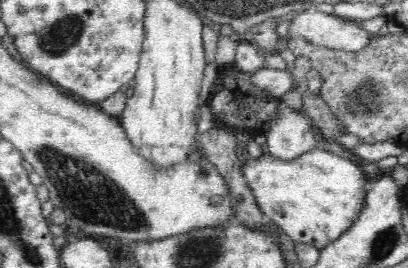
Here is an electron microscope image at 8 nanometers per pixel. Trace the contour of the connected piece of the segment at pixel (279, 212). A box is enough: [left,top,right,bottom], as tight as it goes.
[243,147,370,250]

